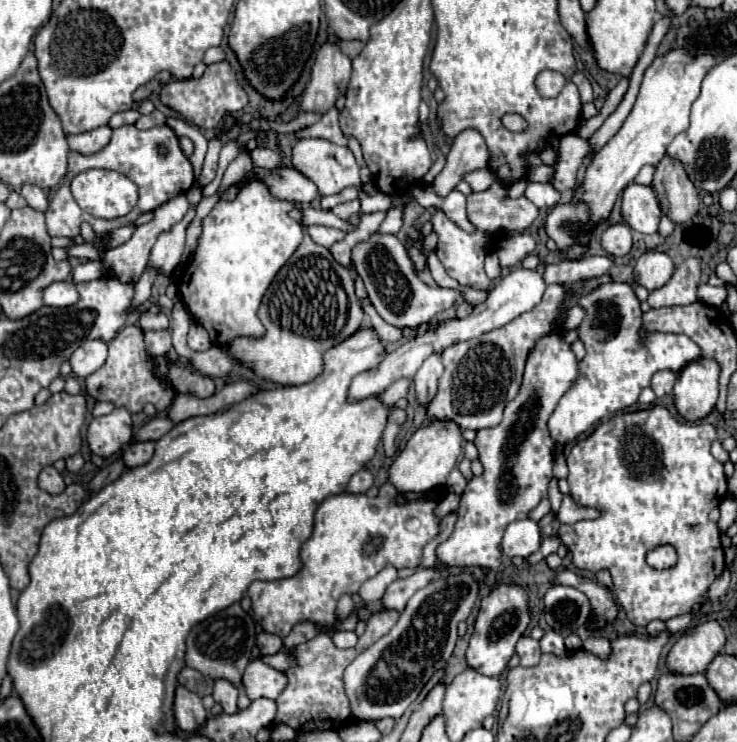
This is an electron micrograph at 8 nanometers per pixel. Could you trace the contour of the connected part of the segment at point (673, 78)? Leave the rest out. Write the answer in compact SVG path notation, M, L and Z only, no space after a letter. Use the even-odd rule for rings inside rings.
M681 49L655 57L655 61L645 71L637 101L629 117L625 119L623 127L599 149L599 153L595 155L593 163L585 173L583 187L571 199L571 201L587 199L593 215L591 223L585 225L587 229L605 221L609 217L609 211L613 209L615 199L635 179L639 169L643 165L657 165L663 159L671 139L689 127L691 103L697 99L701 81L713 65L715 65L713 57L709 55L689 57Z

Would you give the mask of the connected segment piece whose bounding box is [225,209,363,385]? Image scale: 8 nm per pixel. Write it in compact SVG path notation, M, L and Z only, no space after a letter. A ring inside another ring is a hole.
M293 209L289 216L301 224L305 239L265 291L257 311L265 325L265 335L237 337L225 347L225 353L265 381L303 385L323 371L323 351L335 347L363 325L363 309L355 295L353 273L339 265L329 249L309 237L307 227L301 223L301 209Z

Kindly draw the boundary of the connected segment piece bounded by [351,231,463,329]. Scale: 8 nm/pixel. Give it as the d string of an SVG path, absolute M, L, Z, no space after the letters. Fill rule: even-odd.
M371 233L367 241L361 241L353 247L351 253L351 265L357 271L357 275L363 279L369 301L377 309L377 313L395 327L419 327L421 323L429 323L431 317L435 317L439 311L445 311L455 305L457 299L461 299L459 289L443 289L443 287L429 287L425 285L407 255L405 245L395 237L387 233Z

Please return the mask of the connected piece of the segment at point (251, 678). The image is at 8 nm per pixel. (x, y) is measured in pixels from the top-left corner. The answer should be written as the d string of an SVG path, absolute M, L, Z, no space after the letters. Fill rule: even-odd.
M259 657L249 663L249 667L243 675L243 685L245 685L245 693L249 695L251 701L259 699L259 697L277 699L283 693L283 689L287 687L287 675L283 671L269 667Z

